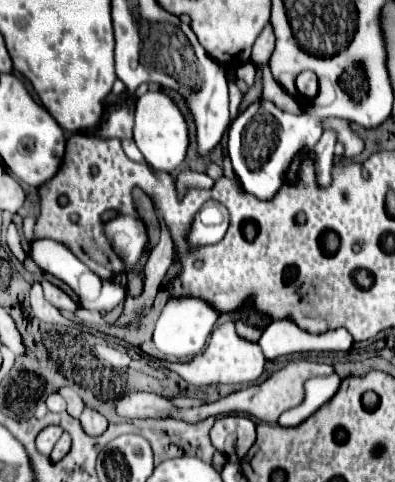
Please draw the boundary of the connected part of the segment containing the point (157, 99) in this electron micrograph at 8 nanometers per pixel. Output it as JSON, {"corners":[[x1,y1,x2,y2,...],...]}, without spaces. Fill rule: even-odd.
{"corners":[[147,92,139,98,135,108,135,126,133,126,133,140,149,166,159,172,173,172,185,158,187,152,187,124,175,102,165,96,163,92]]}

